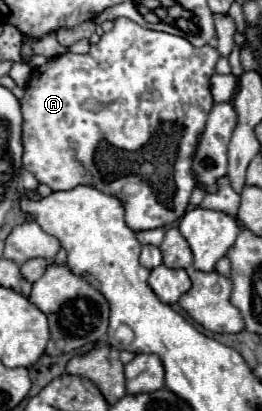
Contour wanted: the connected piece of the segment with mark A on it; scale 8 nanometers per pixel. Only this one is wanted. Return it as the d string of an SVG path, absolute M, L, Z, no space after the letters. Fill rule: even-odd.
M124 17L116 19L114 29L104 33L100 43L92 45L88 55L64 53L34 69L24 99L20 101L24 117L24 167L52 191L72 189L84 183L118 197L126 209L126 223L134 231L156 229L178 221L188 209L190 193L196 187L192 159L206 117L214 105L210 95L210 75L214 73L218 59L218 51L210 45L194 47L184 37L150 31ZM78 129L102 129L106 137L114 137L114 145L124 153L118 167L104 165L104 175L86 173L78 157L74 157L74 137L78 137Z

